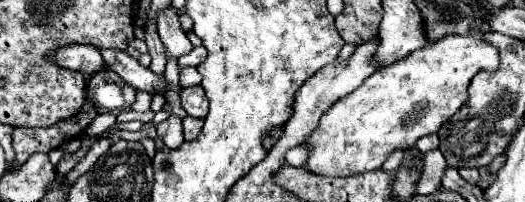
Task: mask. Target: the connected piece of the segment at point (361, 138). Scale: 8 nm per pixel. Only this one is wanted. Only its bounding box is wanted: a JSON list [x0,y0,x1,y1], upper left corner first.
[306,36,498,176]

